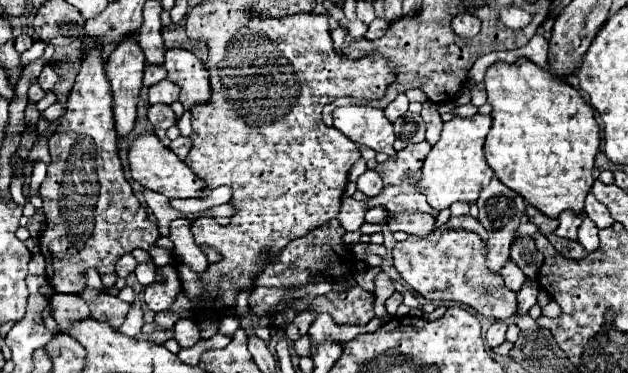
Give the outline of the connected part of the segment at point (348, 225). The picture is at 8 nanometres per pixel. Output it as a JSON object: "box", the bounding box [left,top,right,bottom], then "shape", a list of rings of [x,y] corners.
{"box":[336,198,362,230],"shape":[[[346,198],[342,200],[342,208],[336,216],[340,220],[340,224],[346,228],[346,230],[358,230],[362,226],[362,214],[360,214],[360,202],[358,204],[352,204],[352,202],[346,202]]]}

